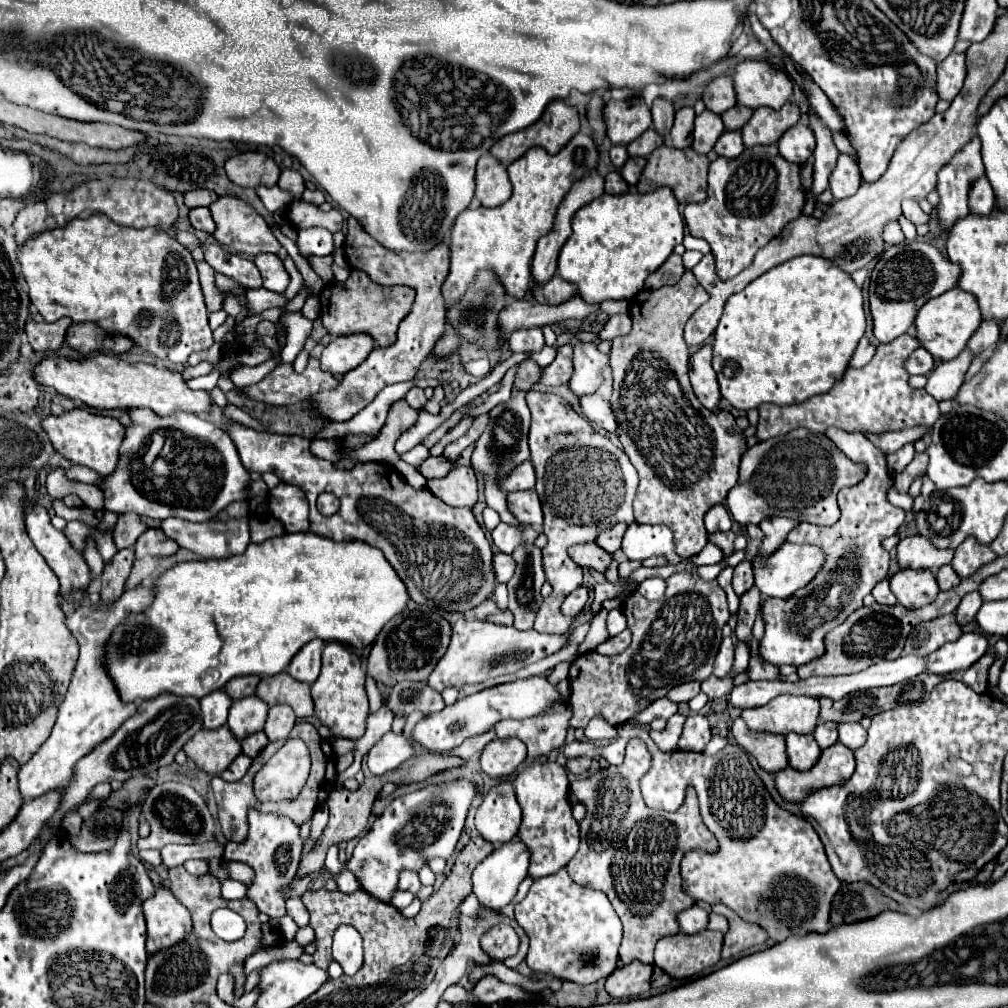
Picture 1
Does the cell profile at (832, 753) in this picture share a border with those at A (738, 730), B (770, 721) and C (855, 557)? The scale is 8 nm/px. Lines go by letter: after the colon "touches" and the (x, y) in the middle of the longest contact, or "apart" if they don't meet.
A: touches (780, 769)
B: apart
C: apart

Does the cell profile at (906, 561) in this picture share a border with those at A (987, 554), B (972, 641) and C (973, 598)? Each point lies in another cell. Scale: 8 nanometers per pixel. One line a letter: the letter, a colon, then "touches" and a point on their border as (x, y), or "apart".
A: touches (953, 556)
B: apart
C: apart

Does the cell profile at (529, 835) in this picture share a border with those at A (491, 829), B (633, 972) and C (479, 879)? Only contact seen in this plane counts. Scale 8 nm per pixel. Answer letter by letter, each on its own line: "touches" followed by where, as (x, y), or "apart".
A: touches (519, 806)
B: apart
C: touches (528, 849)

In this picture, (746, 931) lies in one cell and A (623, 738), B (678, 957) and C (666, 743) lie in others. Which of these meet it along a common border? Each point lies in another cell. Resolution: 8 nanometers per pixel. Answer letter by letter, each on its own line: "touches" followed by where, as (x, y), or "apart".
A: touches (742, 918)
B: touches (722, 945)
C: apart

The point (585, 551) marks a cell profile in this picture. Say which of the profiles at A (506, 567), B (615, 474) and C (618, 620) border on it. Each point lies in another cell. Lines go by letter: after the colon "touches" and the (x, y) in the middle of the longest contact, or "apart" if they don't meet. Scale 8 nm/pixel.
A: apart
B: touches (570, 556)
C: apart

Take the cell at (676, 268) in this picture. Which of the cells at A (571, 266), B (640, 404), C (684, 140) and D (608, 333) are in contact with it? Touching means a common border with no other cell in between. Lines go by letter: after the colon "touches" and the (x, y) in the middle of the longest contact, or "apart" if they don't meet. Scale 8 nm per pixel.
A: touches (656, 269)
B: touches (666, 284)
C: apart
D: apart

